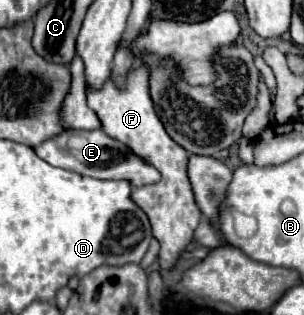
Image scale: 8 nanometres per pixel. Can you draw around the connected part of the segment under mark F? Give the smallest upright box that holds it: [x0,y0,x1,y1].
[88,65,200,269]

